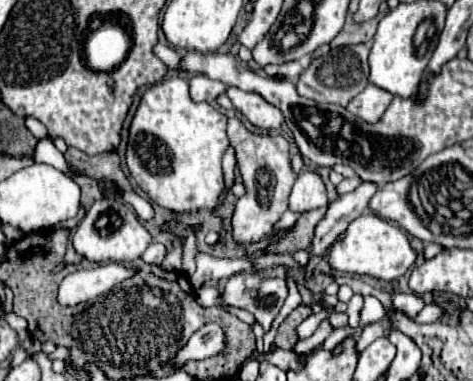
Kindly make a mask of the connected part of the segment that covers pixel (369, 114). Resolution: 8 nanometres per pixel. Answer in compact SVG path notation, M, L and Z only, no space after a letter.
M367 85L349 105L347 111L355 113L359 119L367 121L367 123L375 123L379 121L379 117L385 113L385 109L389 107L393 95L375 87L375 85Z

